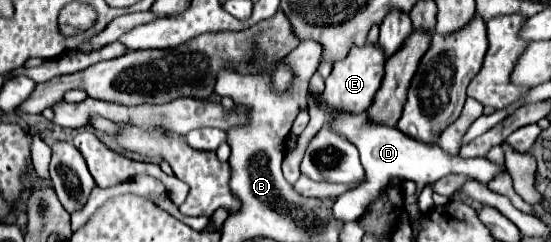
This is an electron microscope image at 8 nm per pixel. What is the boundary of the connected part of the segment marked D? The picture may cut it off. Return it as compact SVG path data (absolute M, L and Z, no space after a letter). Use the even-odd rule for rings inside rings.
M331 114L331 128L339 134L343 134L349 142L353 142L359 148L361 154L361 164L365 168L365 176L367 182L361 184L359 188L339 196L333 204L333 214L337 214L337 218L341 218L341 222L351 222L361 218L361 214L367 210L367 206L389 186L391 178L405 178L405 180L413 180L417 184L415 195L405 195L403 207L407 207L413 202L417 202L421 188L429 182L435 182L447 174L467 174L471 178L475 178L481 184L487 184L489 180L493 180L499 172L501 166L489 162L487 158L459 158L459 156L449 156L447 152L443 152L439 146L435 144L421 144L413 138L409 138L407 134L403 134L397 128L389 128L383 124L375 124L369 122L367 114Z

